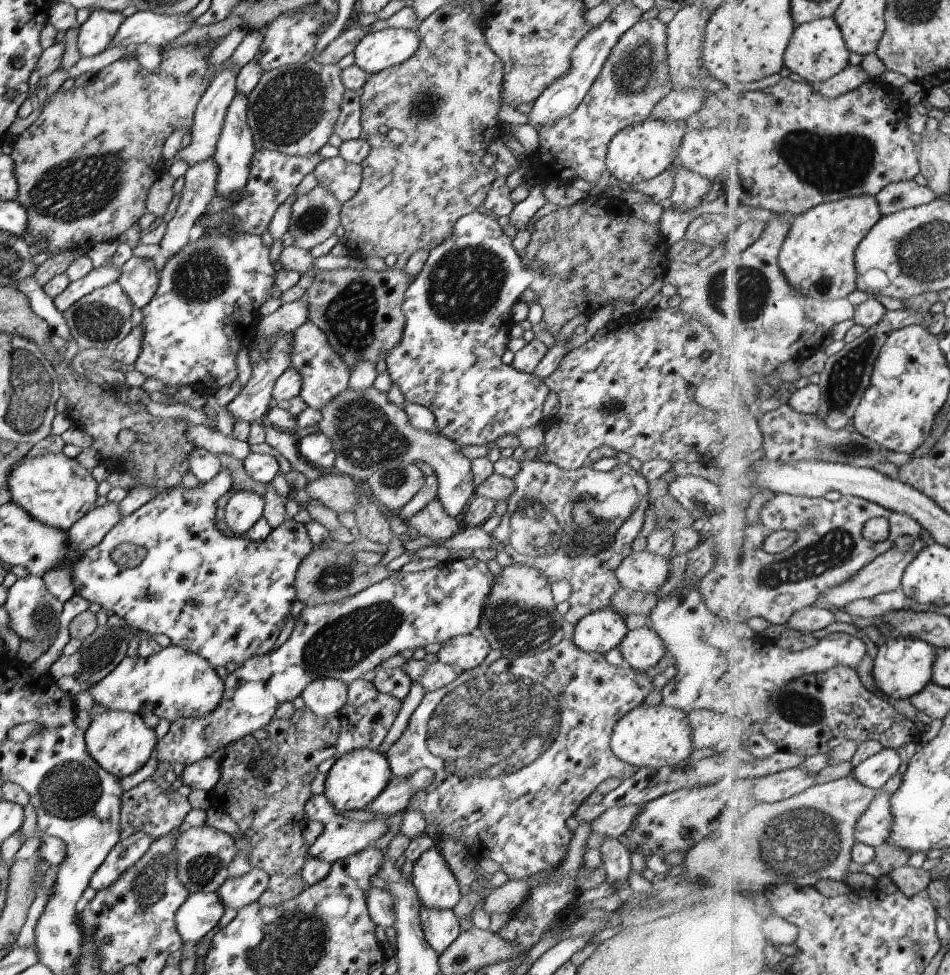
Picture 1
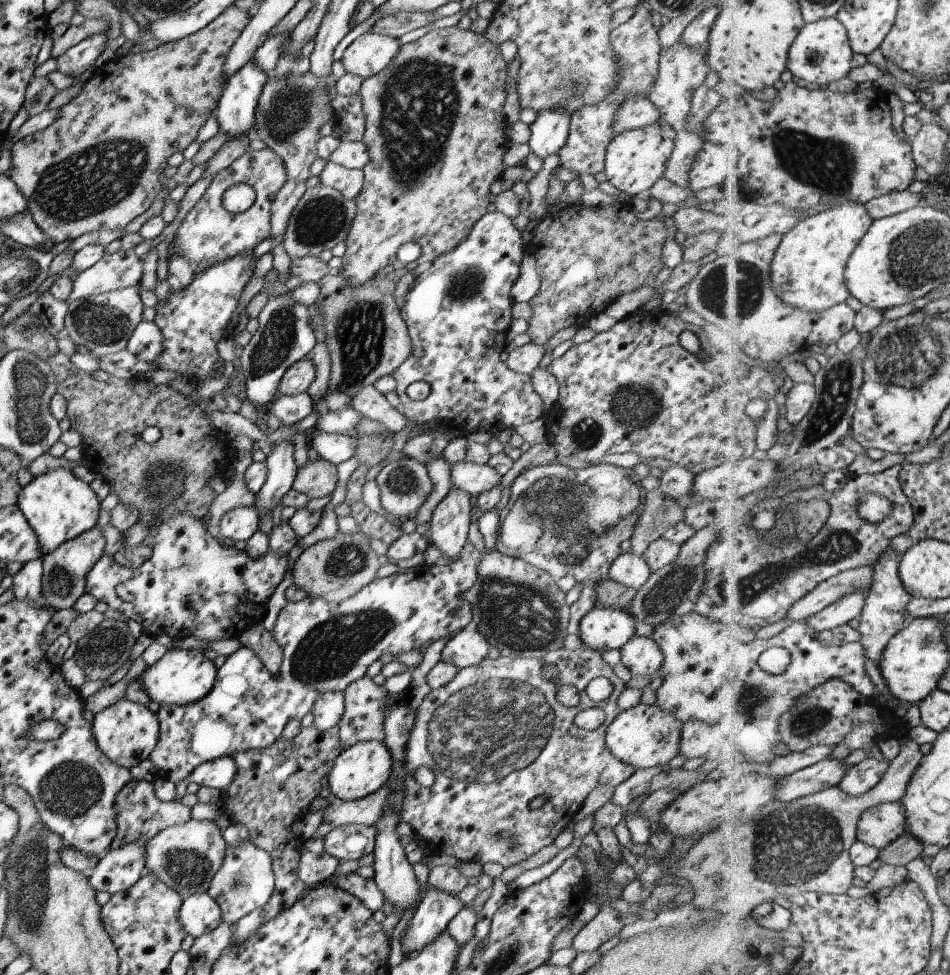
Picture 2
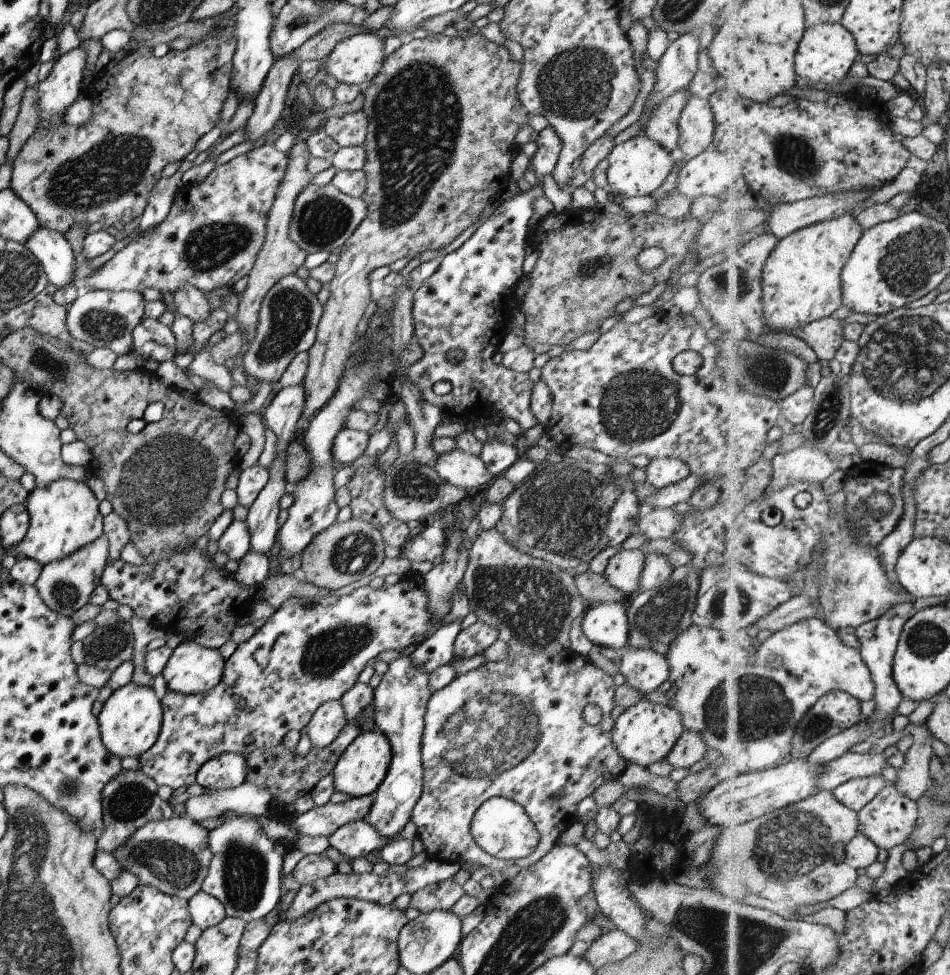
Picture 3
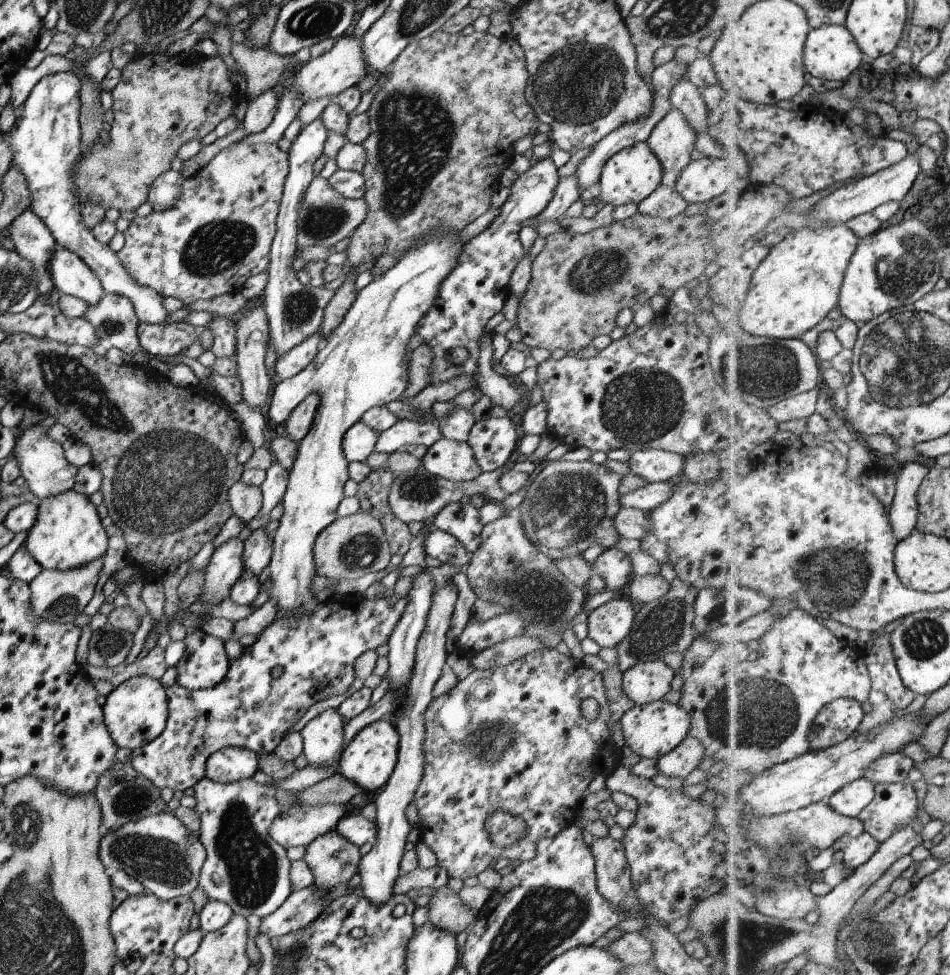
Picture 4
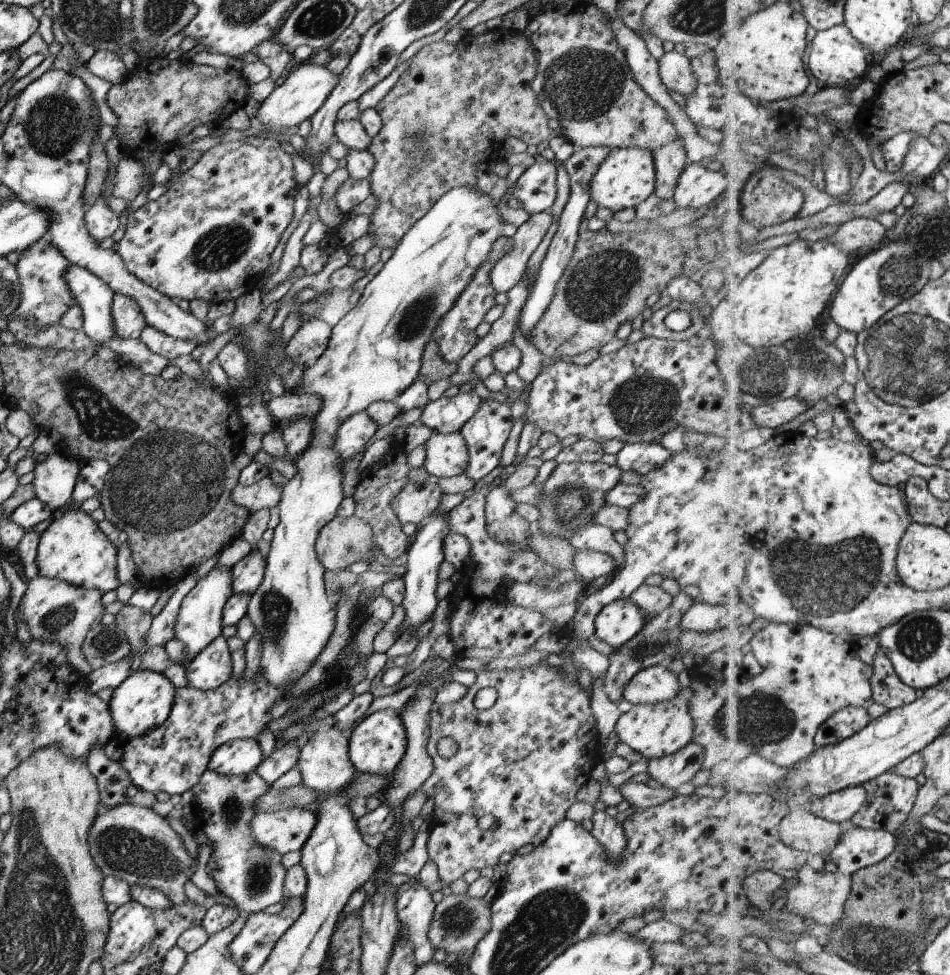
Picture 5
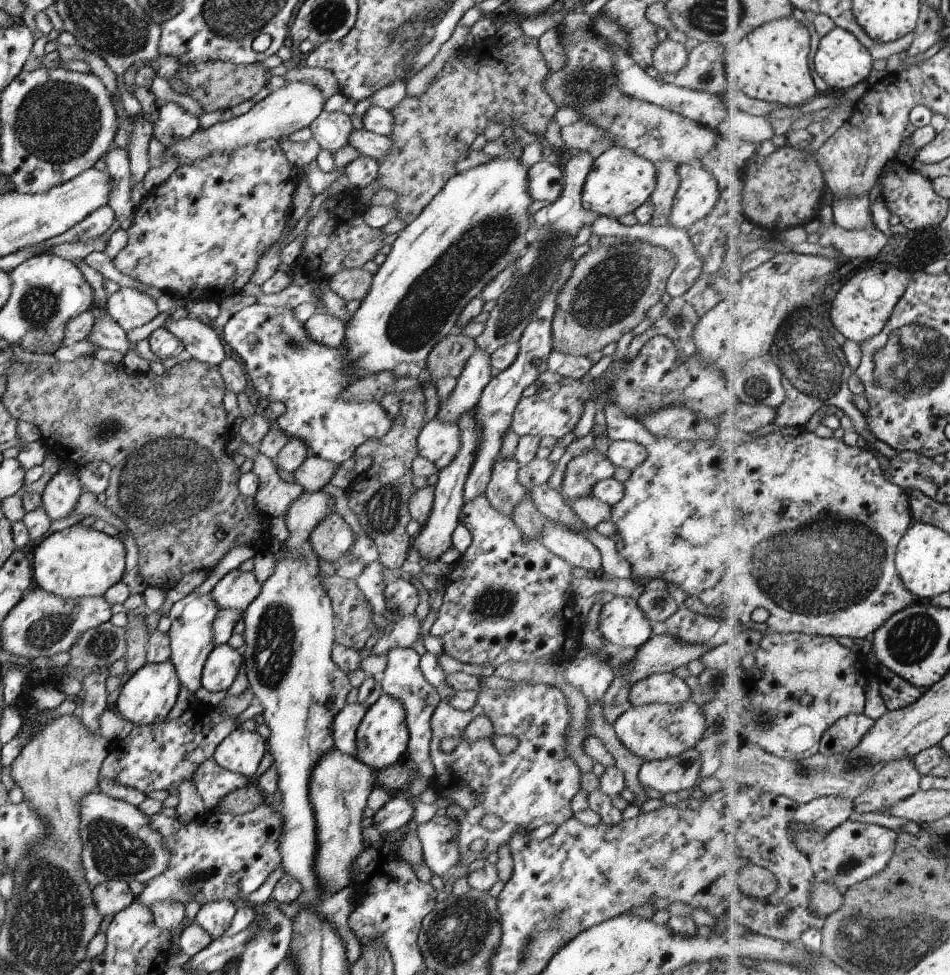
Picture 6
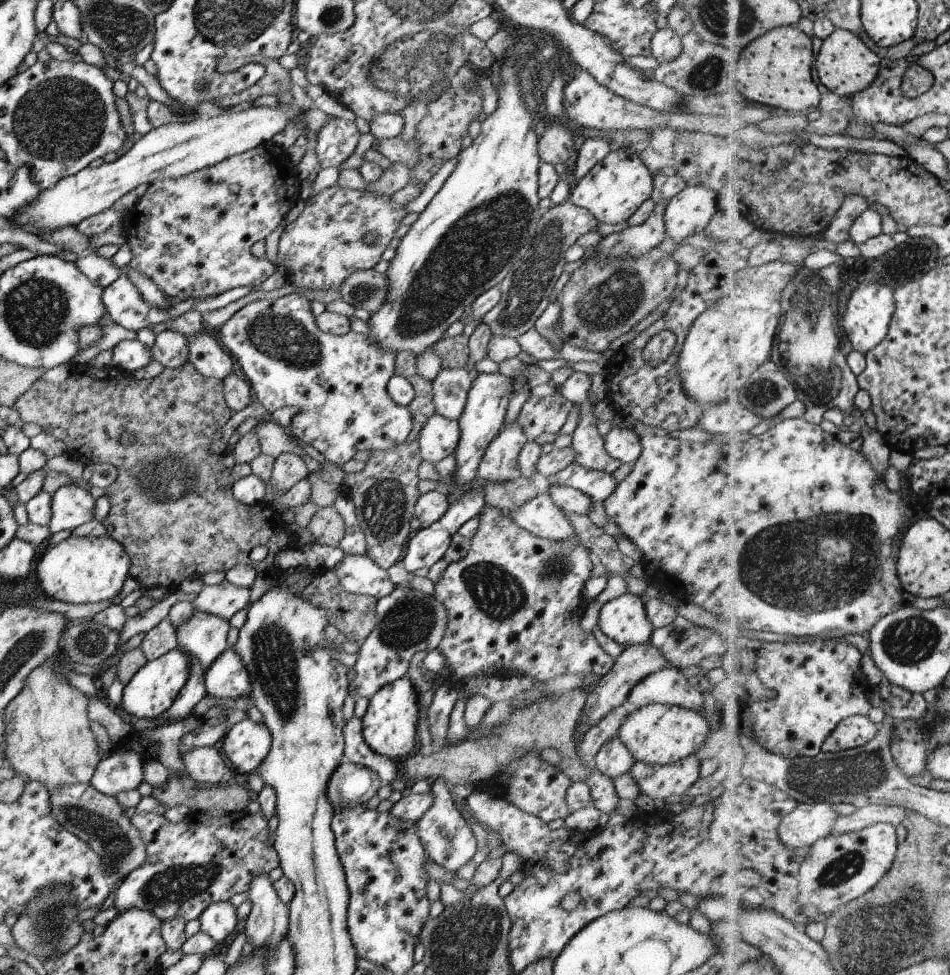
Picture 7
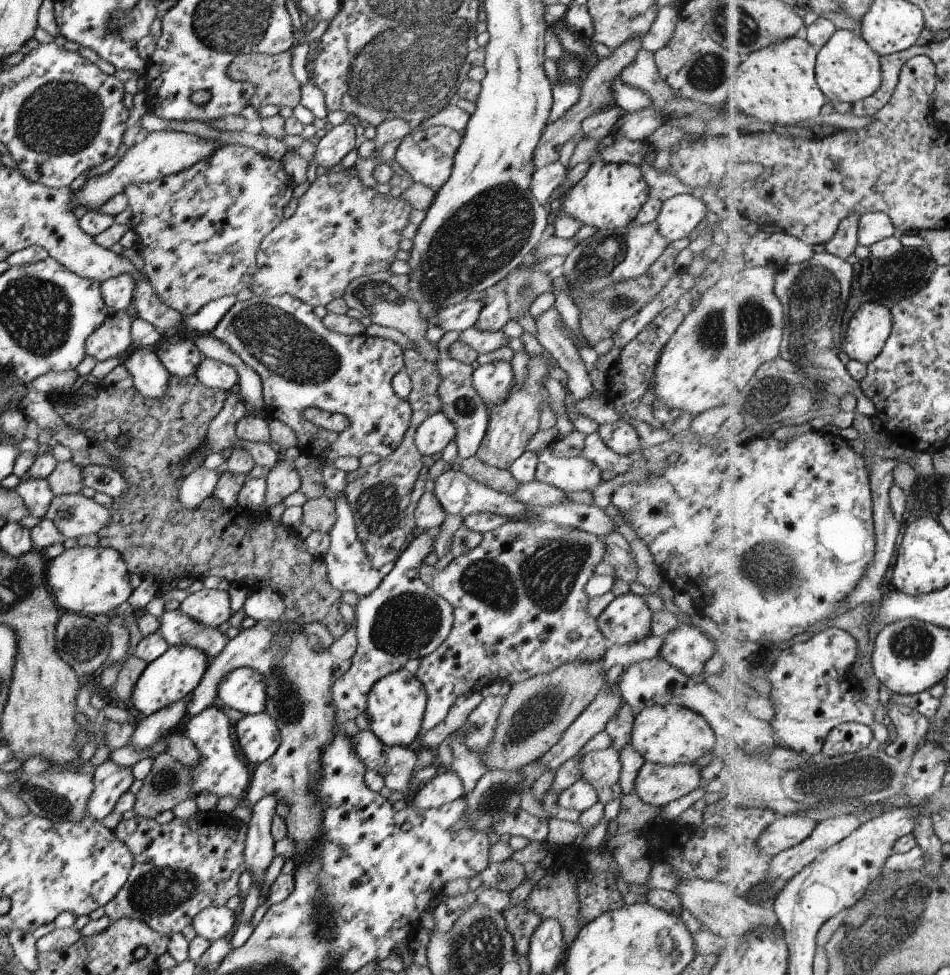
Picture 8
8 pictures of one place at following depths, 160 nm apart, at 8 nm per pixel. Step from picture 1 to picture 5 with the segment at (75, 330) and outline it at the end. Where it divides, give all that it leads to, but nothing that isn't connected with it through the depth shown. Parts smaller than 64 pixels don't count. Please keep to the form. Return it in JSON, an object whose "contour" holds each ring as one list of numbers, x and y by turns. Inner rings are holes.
{"contour":[[112,293,110,313,112,329,120,339,135,338,146,325,138,304,128,296]]}

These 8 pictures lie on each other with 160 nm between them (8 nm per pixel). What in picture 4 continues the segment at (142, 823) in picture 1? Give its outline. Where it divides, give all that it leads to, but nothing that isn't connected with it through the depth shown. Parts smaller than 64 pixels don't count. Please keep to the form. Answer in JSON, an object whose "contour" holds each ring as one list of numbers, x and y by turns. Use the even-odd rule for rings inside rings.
{"contour":[[117,760,105,771,96,782,92,795,100,806,101,827,105,831,114,831,125,823,137,821,141,817,169,812,166,803,159,795,159,789,144,776,141,776,130,763]]}

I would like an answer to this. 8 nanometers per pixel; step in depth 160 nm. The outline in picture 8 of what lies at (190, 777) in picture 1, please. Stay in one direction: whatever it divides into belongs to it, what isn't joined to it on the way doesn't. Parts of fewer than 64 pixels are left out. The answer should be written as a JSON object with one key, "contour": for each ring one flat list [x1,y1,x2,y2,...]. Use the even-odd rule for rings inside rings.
{"contour":[[264,712,242,716,232,732,248,764,264,762,275,754,280,743,275,720]]}

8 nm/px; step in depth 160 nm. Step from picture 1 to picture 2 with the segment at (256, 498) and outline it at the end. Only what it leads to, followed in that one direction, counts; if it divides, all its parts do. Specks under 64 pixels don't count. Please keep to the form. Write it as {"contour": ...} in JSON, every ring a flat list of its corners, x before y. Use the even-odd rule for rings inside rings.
{"contour":[[233,505,219,520,219,537,224,543,242,546,257,530,258,512,254,505,244,507]]}

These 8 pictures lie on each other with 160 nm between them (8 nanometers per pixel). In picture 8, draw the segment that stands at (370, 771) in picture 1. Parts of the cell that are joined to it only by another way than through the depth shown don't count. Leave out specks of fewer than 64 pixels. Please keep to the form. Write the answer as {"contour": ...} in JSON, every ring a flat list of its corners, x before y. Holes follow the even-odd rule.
{"contour":[[405,669,389,673,367,693,364,713,368,718,368,729,388,747,416,747,425,703,426,692,415,675]]}

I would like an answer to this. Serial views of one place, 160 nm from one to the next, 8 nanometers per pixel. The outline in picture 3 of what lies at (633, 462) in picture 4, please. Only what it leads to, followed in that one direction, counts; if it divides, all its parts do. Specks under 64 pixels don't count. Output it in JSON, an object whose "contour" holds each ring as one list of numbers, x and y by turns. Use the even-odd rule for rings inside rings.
{"contour":[[653,459,652,462,643,468,646,474,646,480,656,489,675,484,690,473,687,465,679,459]]}

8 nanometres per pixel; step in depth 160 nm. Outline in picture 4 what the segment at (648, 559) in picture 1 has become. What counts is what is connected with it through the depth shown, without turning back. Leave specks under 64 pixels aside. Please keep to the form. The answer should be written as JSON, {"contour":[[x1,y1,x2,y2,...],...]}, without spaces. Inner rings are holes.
{"contour":[[616,547,601,551,590,564,591,573,599,575,604,589,616,595,624,594,628,582,633,577,629,557]]}

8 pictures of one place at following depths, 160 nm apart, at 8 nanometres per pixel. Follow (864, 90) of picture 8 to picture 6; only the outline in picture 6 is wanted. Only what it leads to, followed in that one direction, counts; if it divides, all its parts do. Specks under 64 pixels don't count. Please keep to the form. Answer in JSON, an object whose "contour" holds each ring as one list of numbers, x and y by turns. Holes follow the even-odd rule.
{"contour":[[836,26,820,39,814,54,814,69,833,92,842,95,856,84,867,80,867,76,873,72,873,60,869,49,861,44,855,33]]}

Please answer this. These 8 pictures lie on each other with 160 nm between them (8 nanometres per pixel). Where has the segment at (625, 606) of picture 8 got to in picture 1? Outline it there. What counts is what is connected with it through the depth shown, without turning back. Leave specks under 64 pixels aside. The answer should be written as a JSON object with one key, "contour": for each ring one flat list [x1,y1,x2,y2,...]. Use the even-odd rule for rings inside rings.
{"contour":[[607,606,582,616,574,624,571,640,585,652,605,654,618,646,627,631,623,617]]}

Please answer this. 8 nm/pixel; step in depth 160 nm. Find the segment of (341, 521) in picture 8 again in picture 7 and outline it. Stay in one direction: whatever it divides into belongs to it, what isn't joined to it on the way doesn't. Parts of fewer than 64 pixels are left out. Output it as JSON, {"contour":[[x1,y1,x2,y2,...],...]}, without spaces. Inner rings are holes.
{"contour":[[345,555,335,566,334,573,343,590,376,599,387,596,395,586,389,581,387,571,380,569,367,555]]}

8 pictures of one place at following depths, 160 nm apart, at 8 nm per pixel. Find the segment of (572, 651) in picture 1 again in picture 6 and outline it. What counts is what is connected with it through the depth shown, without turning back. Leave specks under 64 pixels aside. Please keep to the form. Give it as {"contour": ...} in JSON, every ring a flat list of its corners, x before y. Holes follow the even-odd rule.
{"contour":[[515,683,511,688,481,687,476,693,475,702,466,711,454,709,448,702,439,701,430,718,430,741,428,757,433,765,434,776,429,786,441,798,448,800,449,805,455,804,463,810,462,820,456,824,455,846,458,850,457,866,468,865,473,860,485,860,491,852,496,852,499,846,508,844,510,837,516,832,517,826,532,831,541,824,562,825,573,816,570,802,580,788,579,767,573,760,565,756,565,734,569,726,569,712,567,701,561,691,553,685,542,683],[475,716,487,716,492,726,493,736,507,734,515,736,518,745,512,752,502,755,495,751,490,737,469,741,463,738,463,729],[455,737,458,740,453,752,445,753,439,748,440,738],[487,813,496,814,501,818,501,827,495,831,488,831,479,825,479,819],[475,838,485,840,483,852,474,853,469,850,469,843]]}

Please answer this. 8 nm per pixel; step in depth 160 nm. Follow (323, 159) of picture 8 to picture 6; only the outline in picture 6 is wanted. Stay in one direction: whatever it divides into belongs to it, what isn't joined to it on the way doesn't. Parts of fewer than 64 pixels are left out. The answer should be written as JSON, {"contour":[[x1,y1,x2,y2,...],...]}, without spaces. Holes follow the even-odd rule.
{"contour":[[321,111,308,127,312,132,311,138,331,154,348,144,349,133,353,130,349,115,342,111]]}

